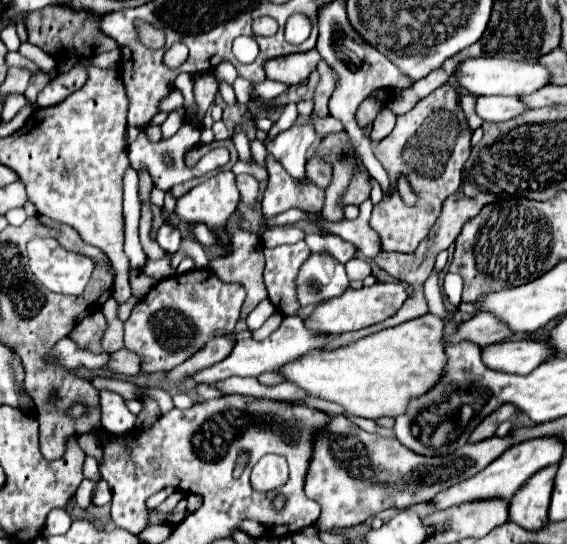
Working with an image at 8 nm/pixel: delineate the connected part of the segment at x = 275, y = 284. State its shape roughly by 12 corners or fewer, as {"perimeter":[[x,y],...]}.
{"perimeter":[[303,240],[265,248],[265,286],[283,316],[297,316]]}

